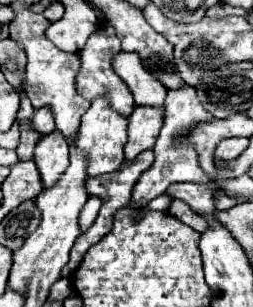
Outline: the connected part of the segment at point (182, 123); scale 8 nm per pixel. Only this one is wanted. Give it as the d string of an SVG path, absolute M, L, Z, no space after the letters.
M183 85L181 89L167 91L165 121L163 121L163 129L161 129L161 133L157 137L157 143L153 147L155 165L147 173L143 173L143 177L137 181L129 207L143 209L151 199L161 195L175 181L191 181L191 183L197 183L197 185L212 185L211 179L203 173L203 169L199 169L199 157L195 153L195 145L191 145L189 131L195 129L195 125L201 125L203 121L213 121L213 119L215 117L203 107L203 103L199 101L193 87Z

